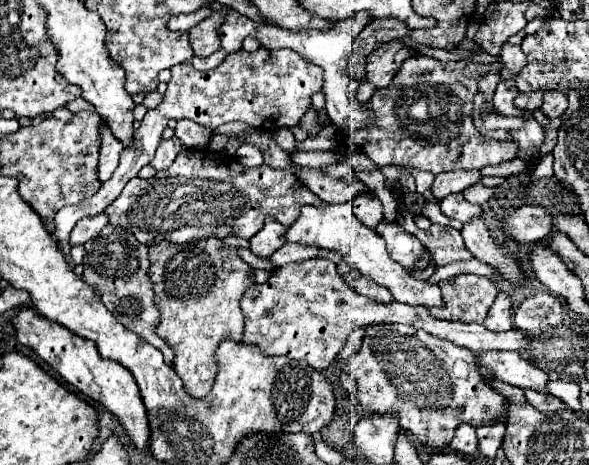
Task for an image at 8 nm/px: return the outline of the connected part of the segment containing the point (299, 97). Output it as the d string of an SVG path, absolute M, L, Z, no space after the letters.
M260 47L252 53L236 51L236 53L228 53L226 59L210 71L198 71L192 67L190 61L174 65L170 71L172 71L172 79L168 81L168 89L164 93L162 103L146 111L144 119L140 121L140 127L132 137L132 143L122 151L120 165L110 177L110 181L106 181L96 191L94 197L76 205L68 205L56 213L54 233L52 233L52 239L56 243L68 241L70 231L80 219L102 213L122 193L124 185L132 177L136 177L144 165L152 161L152 155L162 139L162 131L166 129L168 119L190 119L210 129L216 129L224 123L242 121L254 129L272 133L282 127L296 127L302 115L312 107L310 97L322 91L322 83L324 83L322 69L312 63L306 63L292 49Z

